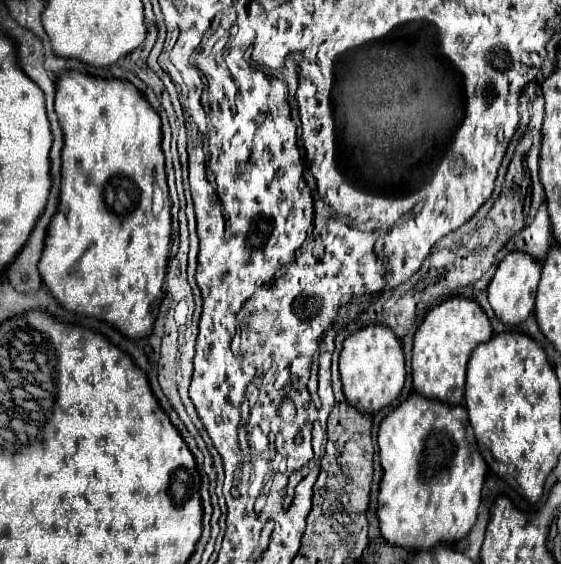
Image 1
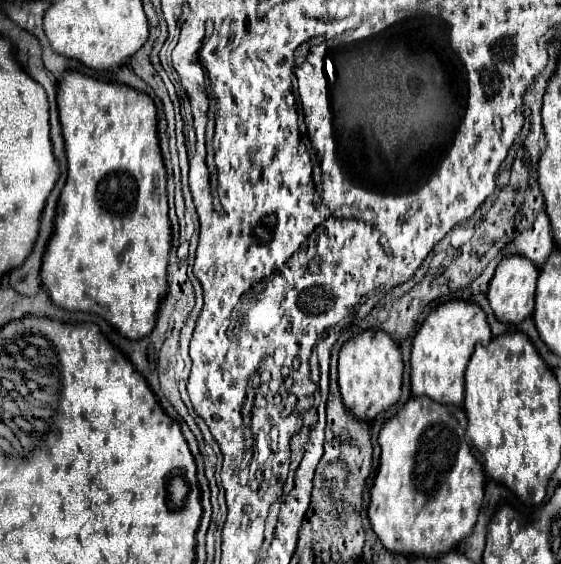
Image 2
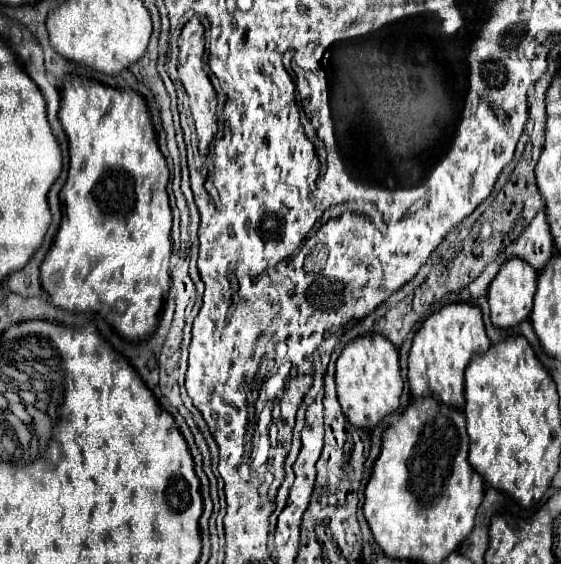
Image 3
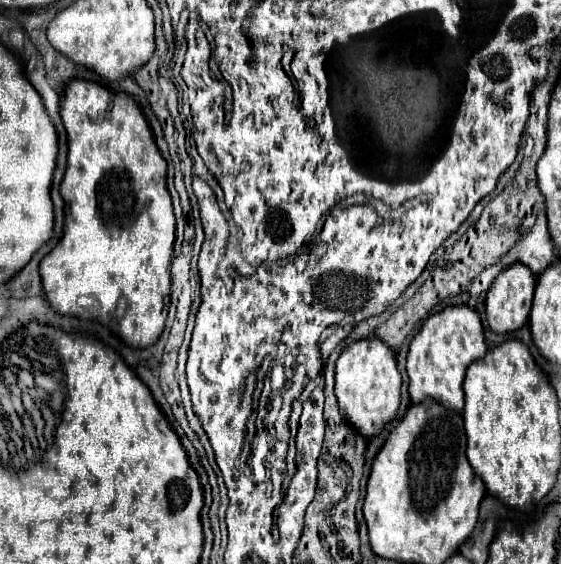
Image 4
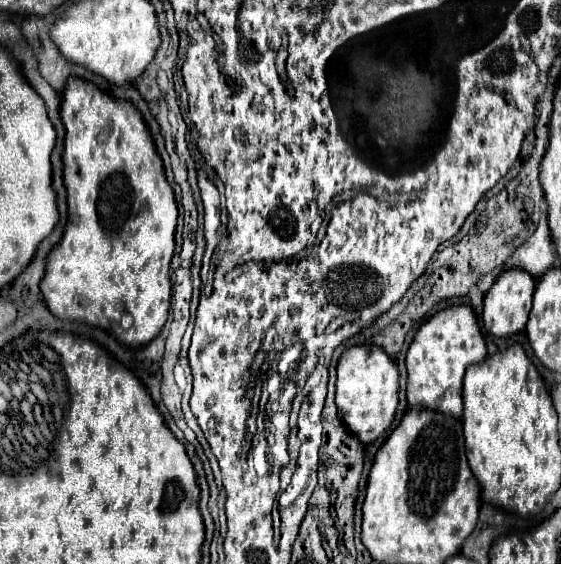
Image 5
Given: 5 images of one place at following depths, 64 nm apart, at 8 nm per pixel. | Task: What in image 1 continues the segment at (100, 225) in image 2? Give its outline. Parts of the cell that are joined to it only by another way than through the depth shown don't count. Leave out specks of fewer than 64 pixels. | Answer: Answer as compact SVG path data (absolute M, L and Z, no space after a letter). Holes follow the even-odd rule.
M66 70L58 76L56 82L56 114L64 132L64 148L62 148L62 188L60 188L60 202L58 212L54 214L54 220L50 222L44 254L38 264L42 282L48 286L50 294L66 308L76 314L86 314L100 318L112 326L116 326L128 340L136 340L142 336L148 336L154 326L154 314L156 314L156 302L160 306L164 298L164 276L166 276L166 264L170 254L170 198L168 198L168 186L166 186L166 172L164 172L164 154L160 148L162 142L162 130L160 130L160 116L152 108L152 104L132 86L130 82L122 80L102 80L78 70ZM154 186L158 186L164 192L164 208L154 214L152 212L152 194Z

